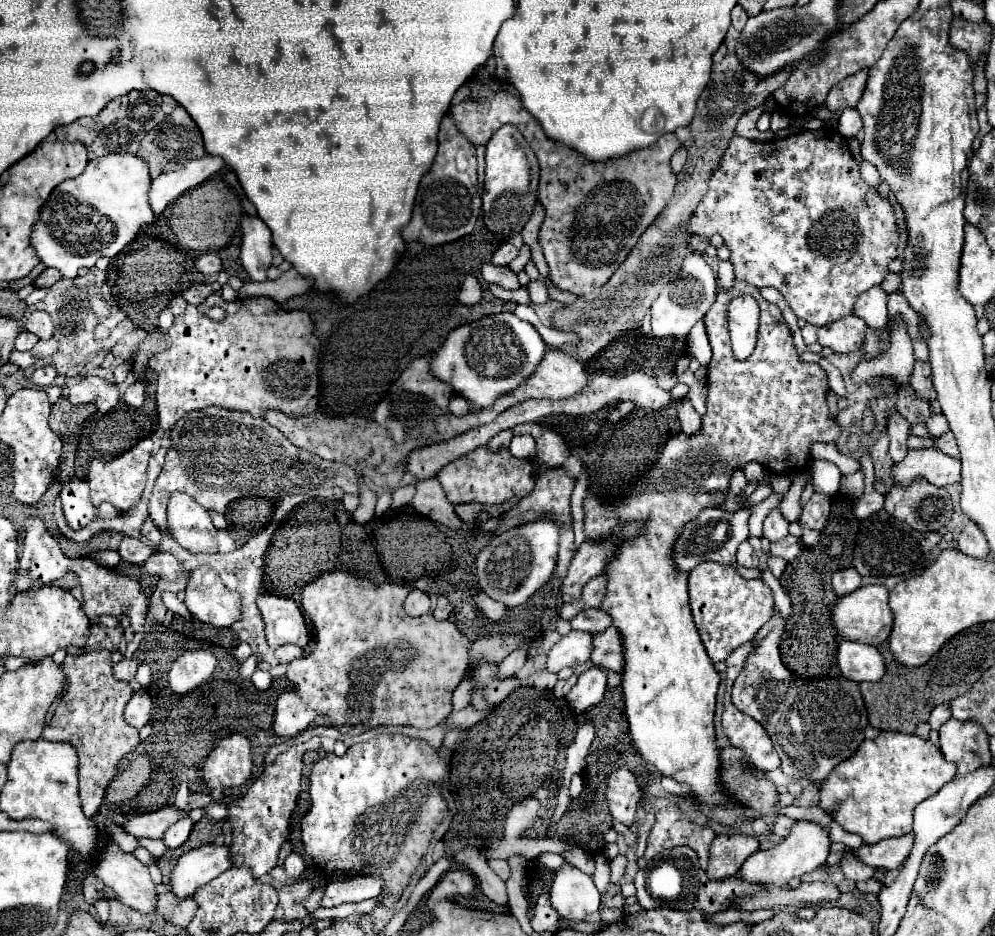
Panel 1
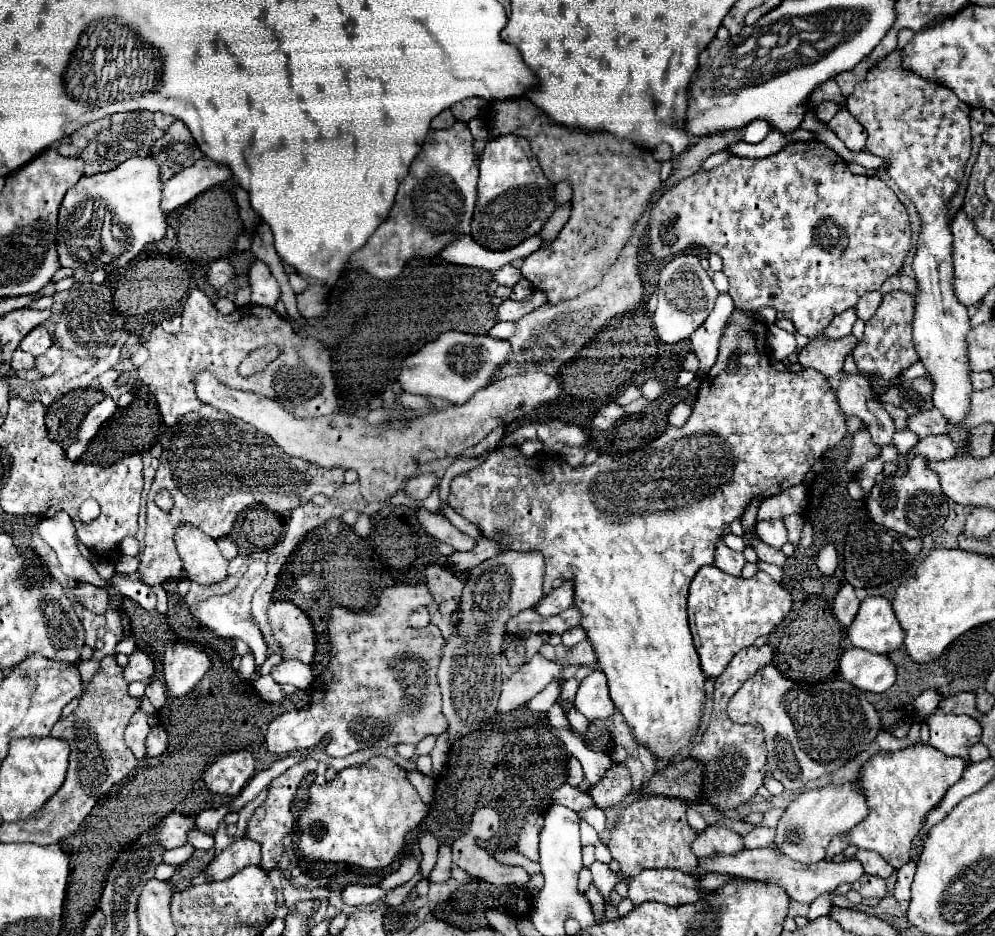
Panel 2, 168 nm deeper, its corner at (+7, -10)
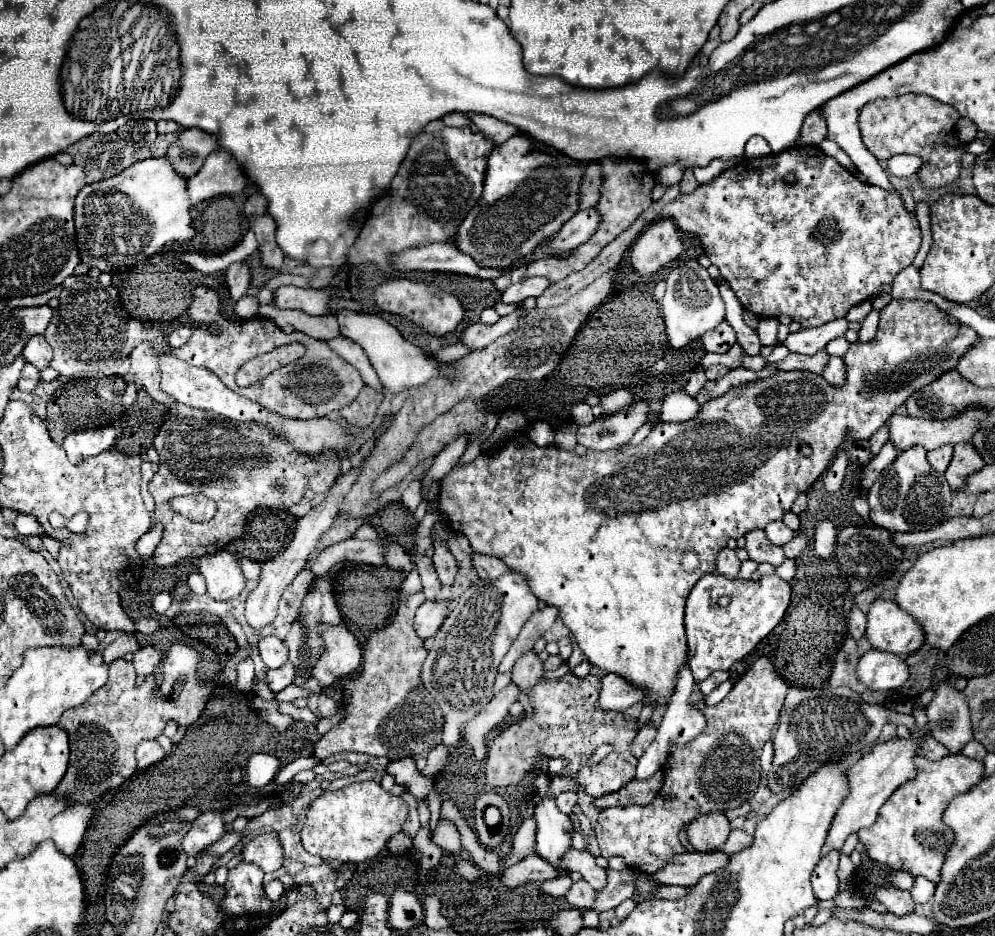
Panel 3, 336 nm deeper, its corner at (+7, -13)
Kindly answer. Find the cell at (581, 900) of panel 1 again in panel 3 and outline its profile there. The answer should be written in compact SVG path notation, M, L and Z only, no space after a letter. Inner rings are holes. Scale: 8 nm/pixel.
M539 773L531 783L535 791L535 821L537 821L537 853L559 869L559 859L571 847L571 819L557 809L551 795L551 775Z

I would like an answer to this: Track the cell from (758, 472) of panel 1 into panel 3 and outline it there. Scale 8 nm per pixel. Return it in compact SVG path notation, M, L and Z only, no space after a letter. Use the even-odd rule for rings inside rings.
M751 531L745 535L745 541L747 541L747 553L749 557L755 561L755 563L771 563L771 565L781 565L785 561L785 553L781 547L773 545L765 531Z

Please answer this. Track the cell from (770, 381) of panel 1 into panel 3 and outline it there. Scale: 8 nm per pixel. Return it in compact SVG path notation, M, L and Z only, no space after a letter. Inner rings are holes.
M911 299L911 301L891 301L885 309L881 309L881 321L877 335L867 343L855 343L847 349L843 361L847 367L847 377L843 387L835 387L827 383L821 375L813 375L809 371L789 371L789 373L775 373L767 379L757 379L739 385L735 391L713 399L705 403L699 413L683 423L657 423L653 425L651 433L645 437L643 443L635 447L623 447L623 449L609 449L601 453L587 451L585 455L577 455L575 451L565 451L559 447L537 447L527 433L515 433L497 453L493 455L479 455L467 465L457 465L441 479L441 491L439 491L439 511L449 521L451 529L457 533L463 533L471 549L475 553L493 555L501 559L509 569L521 573L525 581L529 583L531 593L545 601L545 605L553 605L559 611L561 621L569 627L573 637L577 639L577 645L587 655L591 665L623 675L629 683L635 683L637 687L647 687L647 701L665 705L669 697L675 691L675 671L679 671L679 663L687 663L687 637L685 637L685 625L683 625L683 609L685 599L691 593L693 585L707 573L715 573L715 559L723 547L727 547L727 541L731 537L743 537L745 533L753 529L765 529L767 523L783 519L783 515L791 509L795 499L801 493L807 493L811 485L817 481L817 477L827 469L831 459L835 457L837 449L845 441L847 433L851 431L855 439L869 439L879 427L885 425L885 421L895 413L895 409L905 403L915 391L921 387L933 383L933 379L941 377L943 373L957 367L959 359L979 343L979 335L975 329L961 325L953 319L947 319L933 303L923 299ZM693 551L699 557L699 567L691 573L687 573L681 565L683 553Z

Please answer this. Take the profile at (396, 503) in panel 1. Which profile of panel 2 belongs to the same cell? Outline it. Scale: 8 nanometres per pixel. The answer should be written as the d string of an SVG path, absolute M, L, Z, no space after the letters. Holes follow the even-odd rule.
M419 474L415 478L411 478L405 486L405 492L413 498L413 500L425 500L429 496L429 492L435 486L435 476L433 474Z

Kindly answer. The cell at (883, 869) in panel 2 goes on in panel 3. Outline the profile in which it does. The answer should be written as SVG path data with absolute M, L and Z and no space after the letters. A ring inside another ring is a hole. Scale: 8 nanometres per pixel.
M891 871L889 873L889 881L891 881L891 885L895 885L897 889L911 889L913 887L913 881L915 881L915 877L913 875L909 875L909 873L903 873L903 871Z

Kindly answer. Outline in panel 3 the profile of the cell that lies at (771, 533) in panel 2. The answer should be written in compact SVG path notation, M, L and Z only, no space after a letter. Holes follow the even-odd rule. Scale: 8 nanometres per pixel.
M773 521L773 523L769 523L769 525L765 527L765 533L767 533L769 541L775 543L775 545L785 545L785 543L789 543L789 541L795 537L795 533L793 533L783 521Z

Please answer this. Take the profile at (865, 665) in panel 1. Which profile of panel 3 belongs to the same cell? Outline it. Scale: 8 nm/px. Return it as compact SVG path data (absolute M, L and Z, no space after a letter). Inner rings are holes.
M871 649L859 659L857 675L859 681L869 689L891 691L891 689L899 689L907 681L909 669L899 655Z

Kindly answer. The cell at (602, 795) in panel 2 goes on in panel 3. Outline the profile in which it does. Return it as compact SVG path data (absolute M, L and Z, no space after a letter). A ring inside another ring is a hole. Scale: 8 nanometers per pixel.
M525 653L513 667L513 683L527 691L533 707L533 717L525 717L505 731L489 745L485 773L487 781L495 787L507 787L519 783L532 771L540 757L565 759L565 767L561 775L573 777L591 797L603 797L607 793L619 791L623 785L635 779L637 759L631 753L633 737L639 733L637 719L617 713L617 711L603 711L597 705L601 693L601 679L595 675L587 675L583 679L575 677L573 673L563 675L557 681L541 679L541 661L537 655ZM599 745L613 745L613 751L601 759L599 763L591 765L591 755L599 749Z

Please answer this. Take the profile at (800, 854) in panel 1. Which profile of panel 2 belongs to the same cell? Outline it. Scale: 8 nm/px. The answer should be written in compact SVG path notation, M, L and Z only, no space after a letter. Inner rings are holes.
M851 782L839 788L825 786L817 790L805 790L797 800L791 802L783 818L779 820L777 836L775 836L775 850L783 856L789 856L795 862L815 864L825 858L827 846L833 836L851 830L865 816L867 816L865 798L859 796L857 790L853 790Z

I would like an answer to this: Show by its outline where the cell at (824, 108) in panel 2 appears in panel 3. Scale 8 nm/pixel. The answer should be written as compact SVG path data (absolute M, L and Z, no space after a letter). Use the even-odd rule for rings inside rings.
M813 111L803 121L801 135L799 135L797 143L799 145L819 145L825 139L827 139L827 125L823 123L823 117L819 115L819 111Z

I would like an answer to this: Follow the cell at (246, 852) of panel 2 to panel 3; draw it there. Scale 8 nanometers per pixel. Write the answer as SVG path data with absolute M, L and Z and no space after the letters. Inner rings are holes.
M265 833L249 841L243 849L243 859L257 863L265 873L275 873L283 865L283 847L277 833Z

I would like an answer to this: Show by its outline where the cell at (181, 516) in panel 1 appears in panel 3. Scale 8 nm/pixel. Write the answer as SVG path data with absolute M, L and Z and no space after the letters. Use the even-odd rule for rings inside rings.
M227 551L201 557L199 571L207 581L207 593L213 599L237 597L243 591L247 581L239 565L239 559Z

